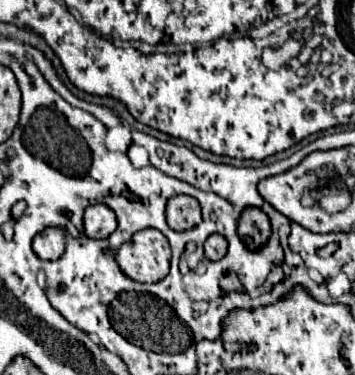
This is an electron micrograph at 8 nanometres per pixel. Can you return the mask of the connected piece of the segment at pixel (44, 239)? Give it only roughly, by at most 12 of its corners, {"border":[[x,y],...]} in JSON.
{"border":[[46,228],[34,236],[32,248],[42,260],[64,254],[64,232]]}

